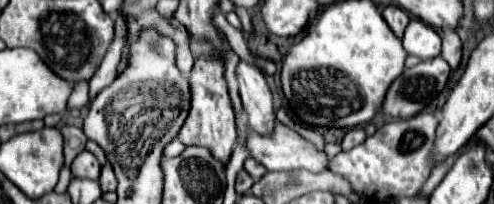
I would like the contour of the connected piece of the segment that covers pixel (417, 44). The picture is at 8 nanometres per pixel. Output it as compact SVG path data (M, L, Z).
M418 18L410 20L402 42L404 42L404 50L408 54L414 54L422 60L440 56L440 36L434 32L432 26L428 26L426 22L422 22Z

